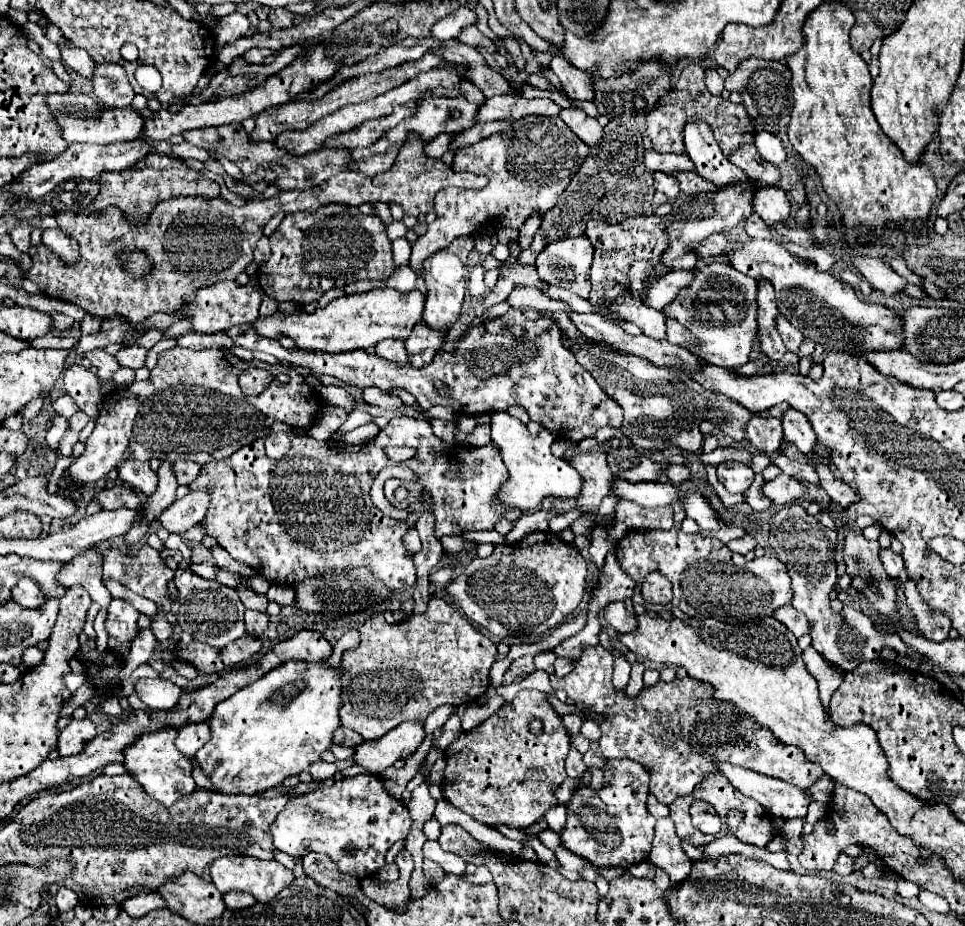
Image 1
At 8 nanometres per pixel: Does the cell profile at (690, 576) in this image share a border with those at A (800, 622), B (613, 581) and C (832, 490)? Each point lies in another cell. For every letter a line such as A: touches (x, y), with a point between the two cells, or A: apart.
A: touches (780, 606)
B: touches (626, 573)
C: apart

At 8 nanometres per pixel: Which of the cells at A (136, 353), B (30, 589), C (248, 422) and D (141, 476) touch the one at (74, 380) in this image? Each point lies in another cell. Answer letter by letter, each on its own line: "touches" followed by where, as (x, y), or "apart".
A: apart
B: apart
C: touches (99, 410)
D: apart

